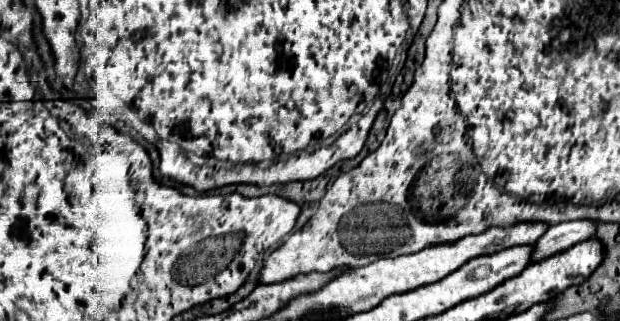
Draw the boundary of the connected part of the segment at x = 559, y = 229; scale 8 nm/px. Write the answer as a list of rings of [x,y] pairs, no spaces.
[[[577,219],[577,221],[557,223],[535,243],[539,245],[539,253],[535,253],[535,261],[541,261],[545,257],[569,249],[571,245],[587,241],[595,235],[595,231],[597,231],[597,221]]]

